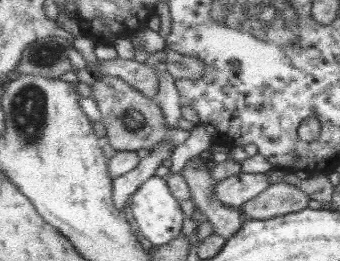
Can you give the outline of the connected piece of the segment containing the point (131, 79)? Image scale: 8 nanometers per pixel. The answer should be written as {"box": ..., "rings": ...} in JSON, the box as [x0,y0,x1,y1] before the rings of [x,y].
{"box":[97,59,159,97],"rings":[[[134,59],[97,60],[98,69],[104,75],[117,76],[126,81],[131,87],[137,88],[147,97],[155,97],[158,92],[159,76],[153,66]]]}

